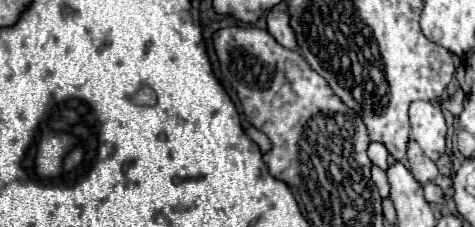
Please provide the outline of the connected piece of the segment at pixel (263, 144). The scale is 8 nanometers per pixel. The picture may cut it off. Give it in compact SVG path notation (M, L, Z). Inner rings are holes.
M253 126L246 129L245 132L255 143L257 143L263 154L269 151L271 148L271 142L263 132Z

